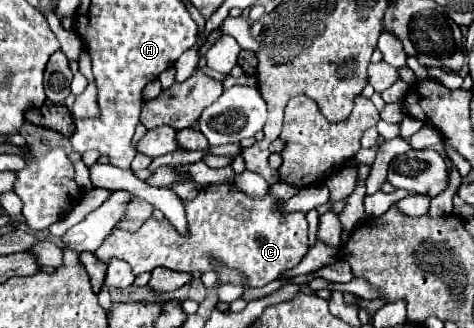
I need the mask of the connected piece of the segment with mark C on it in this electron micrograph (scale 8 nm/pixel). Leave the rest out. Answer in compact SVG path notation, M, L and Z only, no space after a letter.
M229 182L207 186L207 188L201 188L193 200L183 200L185 214L187 214L187 236L175 232L175 228L169 220L157 222L155 218L151 218L135 232L113 228L113 232L107 236L107 240L103 240L103 244L95 250L95 256L103 264L109 264L113 258L125 260L131 266L131 270L135 272L135 276L139 276L143 272L153 272L157 266L163 266L163 268L169 268L175 272L189 272L189 274L209 272L209 270L215 270L211 262L219 260L227 268L241 272L247 280L247 286L259 288L259 286L265 286L265 284L277 280L283 272L295 268L309 250L309 226L307 226L305 214L293 212L291 216L287 216L285 212L279 212L275 208L275 204L277 204L277 198L271 196L271 192L267 192L265 196L253 198Z

